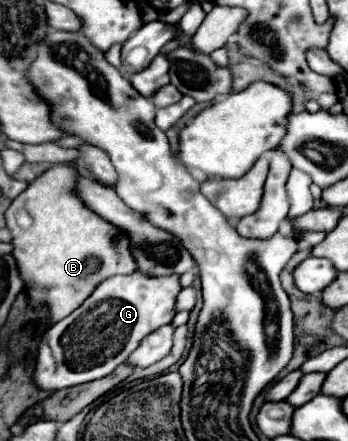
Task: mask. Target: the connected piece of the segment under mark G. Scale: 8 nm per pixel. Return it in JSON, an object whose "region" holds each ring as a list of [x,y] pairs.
{"region":[[[135,271],[131,275],[117,275],[105,279],[81,307],[77,307],[71,315],[67,315],[65,319],[57,321],[53,327],[47,329],[45,337],[39,343],[39,355],[31,381],[37,385],[37,389],[59,391],[65,387],[107,377],[137,349],[143,337],[171,323],[171,319],[175,317],[175,297],[179,291],[179,277],[147,277]]]}

